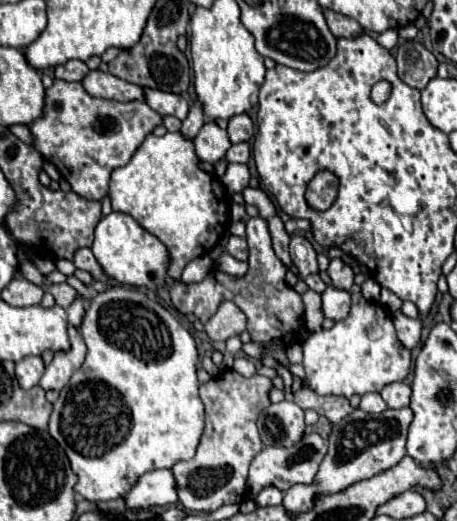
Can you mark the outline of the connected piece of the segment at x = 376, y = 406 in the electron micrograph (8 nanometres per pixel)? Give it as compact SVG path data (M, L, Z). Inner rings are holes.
M366 393L366 395L362 395L360 409L366 411L366 413L370 413L370 415L378 415L378 413L384 413L388 409L388 405L380 397L380 393Z

